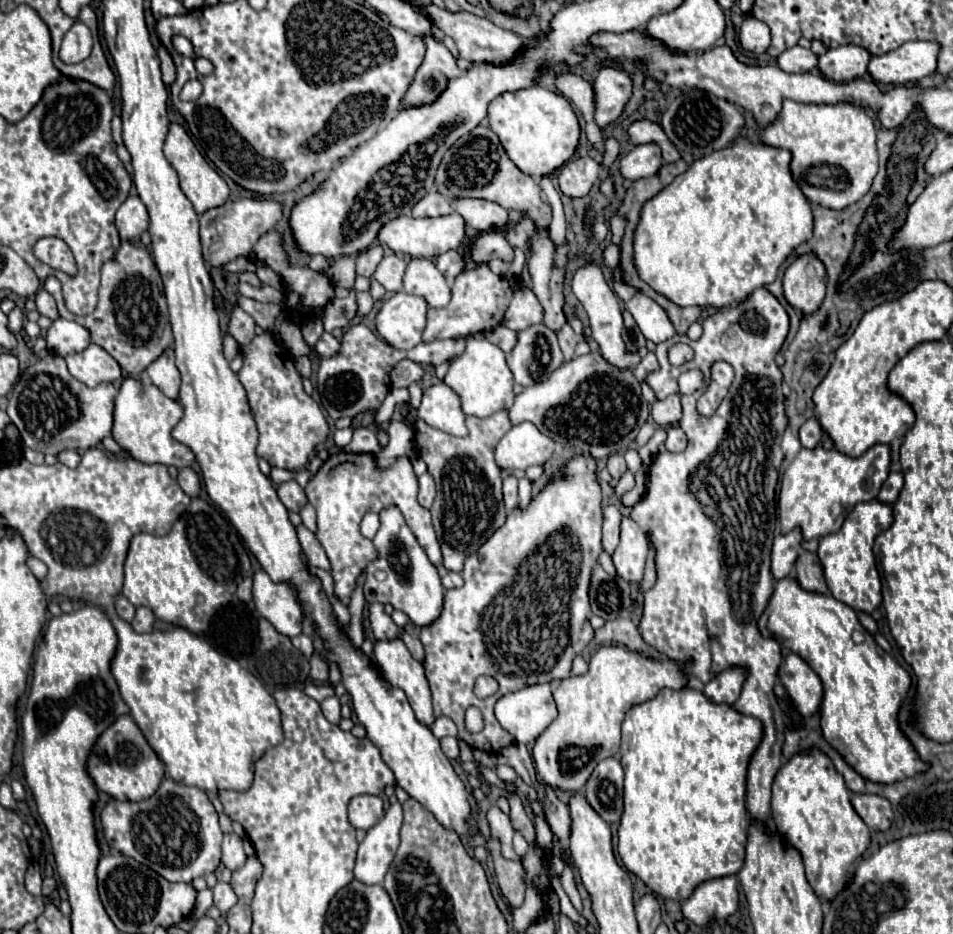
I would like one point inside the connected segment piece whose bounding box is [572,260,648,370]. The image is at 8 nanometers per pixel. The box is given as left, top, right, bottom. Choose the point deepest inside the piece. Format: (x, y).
(589, 285)

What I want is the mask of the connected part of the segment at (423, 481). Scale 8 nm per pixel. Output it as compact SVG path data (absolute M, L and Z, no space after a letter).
M426 472L420 476L420 492L418 492L418 502L424 506L424 508L430 508L432 502L434 502L434 480L432 480L432 474Z

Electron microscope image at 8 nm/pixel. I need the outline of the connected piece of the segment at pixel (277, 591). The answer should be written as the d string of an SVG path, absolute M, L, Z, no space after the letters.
M258 570L254 574L254 604L280 634L294 638L302 632L302 608L294 588L288 582L272 582L272 578Z

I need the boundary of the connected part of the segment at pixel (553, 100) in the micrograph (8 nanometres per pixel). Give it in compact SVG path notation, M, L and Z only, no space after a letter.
M540 84L500 94L488 106L488 118L510 160L528 176L552 174L576 152L580 126L570 102Z

